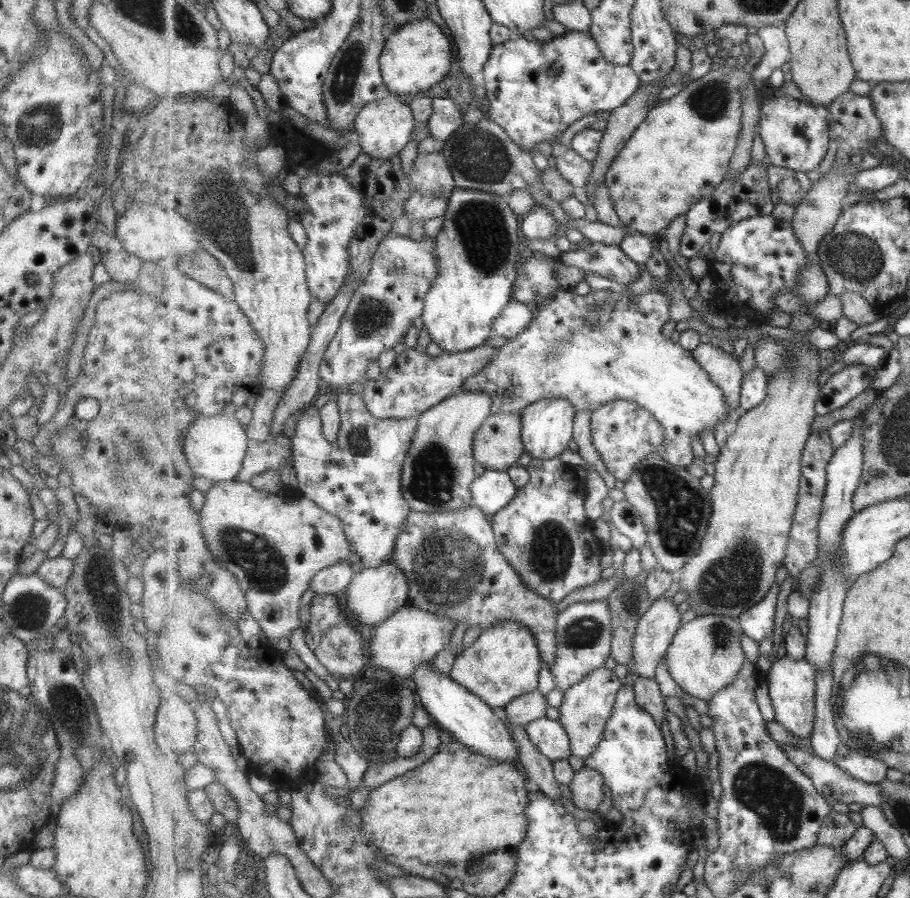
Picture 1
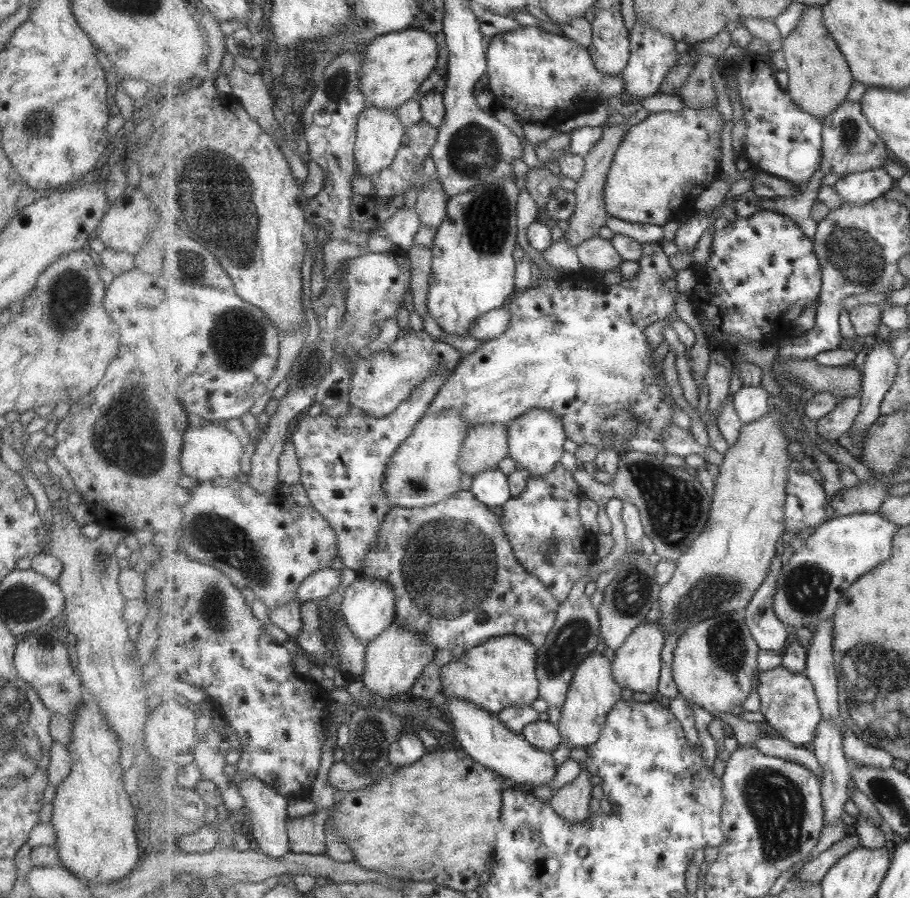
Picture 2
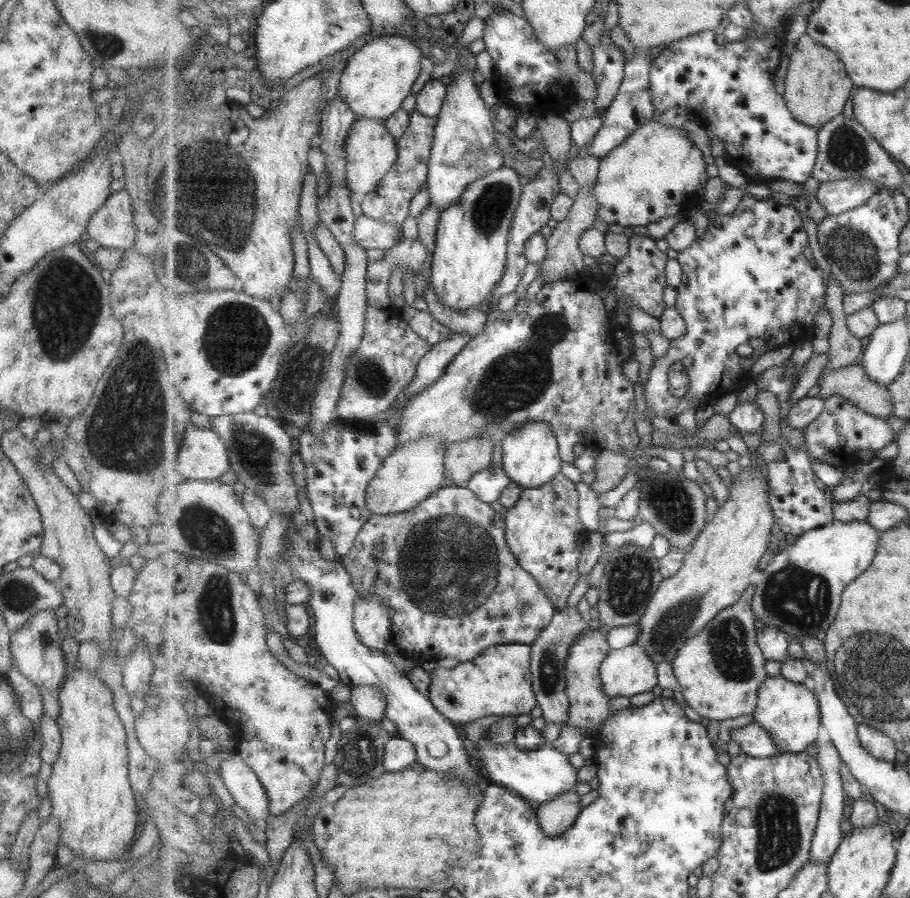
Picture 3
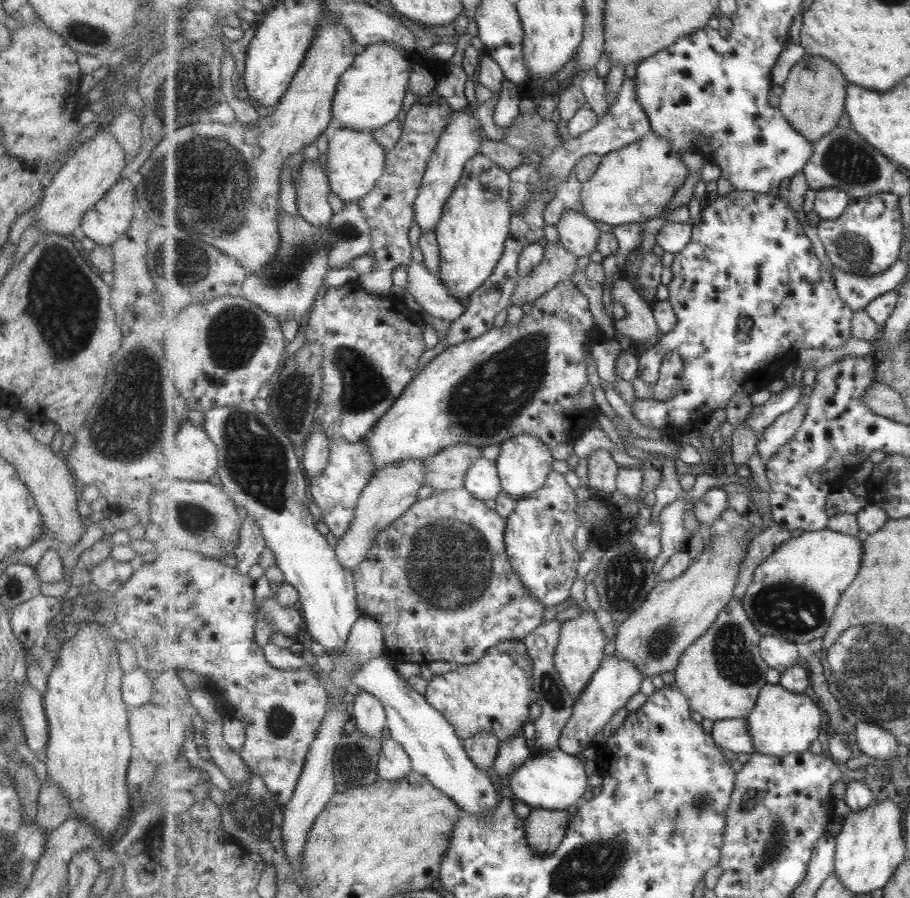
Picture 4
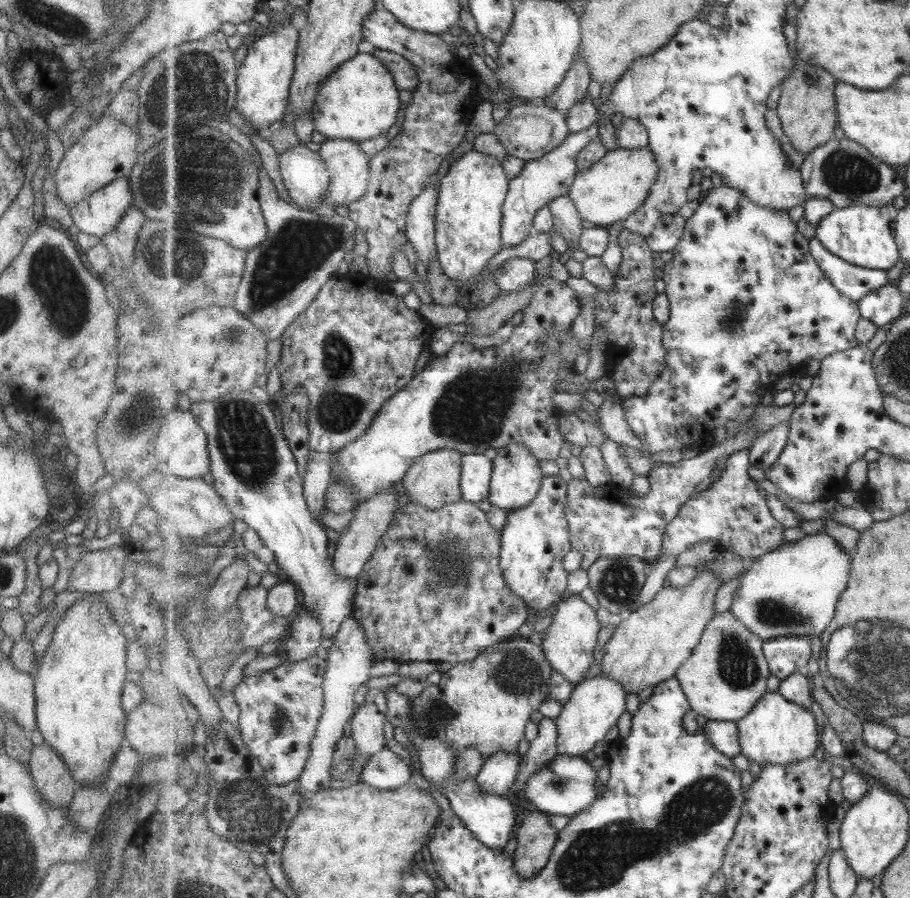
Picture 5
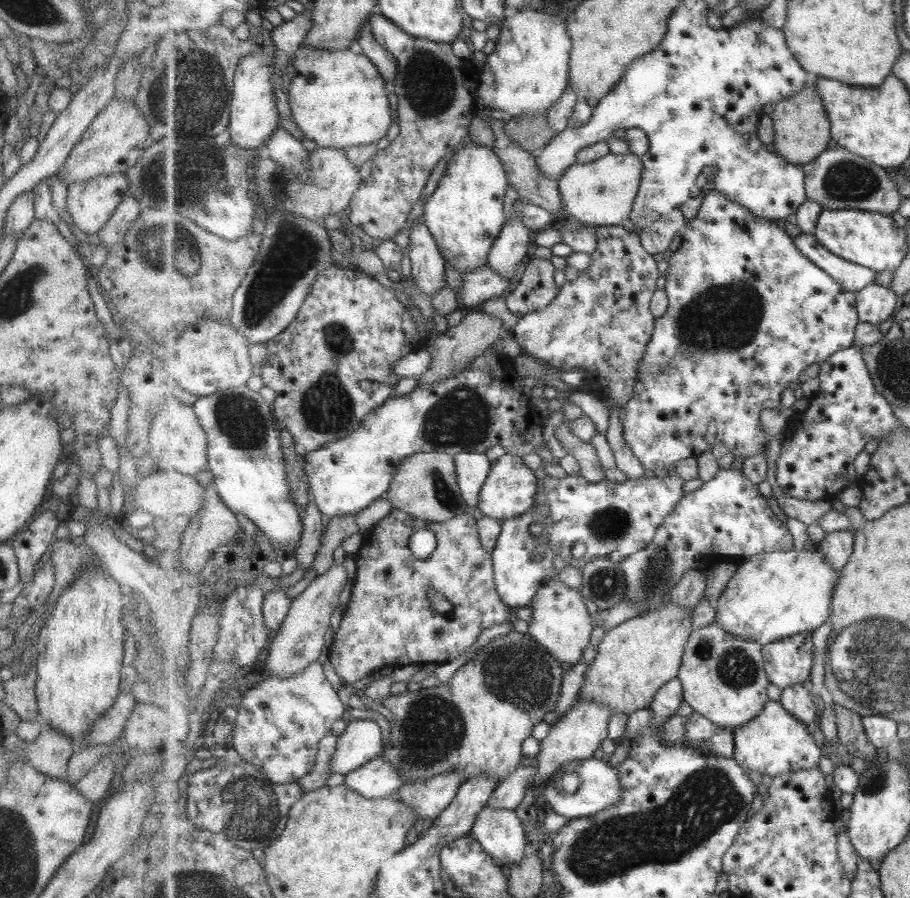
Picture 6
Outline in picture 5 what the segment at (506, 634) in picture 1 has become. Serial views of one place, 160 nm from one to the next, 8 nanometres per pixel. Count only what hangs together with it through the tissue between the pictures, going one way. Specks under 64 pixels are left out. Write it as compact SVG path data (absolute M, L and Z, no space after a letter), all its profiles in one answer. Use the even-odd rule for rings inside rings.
M516 636L485 649L475 660L454 664L441 674L436 685L426 684L424 691L411 698L414 726L427 738L444 739L457 753L476 748L487 760L498 752L517 752L521 740L526 738L529 720L536 719L541 702L548 700L548 682L556 674L542 646L525 637Z

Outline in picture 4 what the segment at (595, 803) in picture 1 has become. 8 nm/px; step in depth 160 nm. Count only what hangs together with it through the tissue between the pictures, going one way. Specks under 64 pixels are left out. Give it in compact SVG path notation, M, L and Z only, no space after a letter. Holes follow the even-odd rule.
M532 808L524 820L529 846L540 856L553 854L564 841L571 822L566 810Z

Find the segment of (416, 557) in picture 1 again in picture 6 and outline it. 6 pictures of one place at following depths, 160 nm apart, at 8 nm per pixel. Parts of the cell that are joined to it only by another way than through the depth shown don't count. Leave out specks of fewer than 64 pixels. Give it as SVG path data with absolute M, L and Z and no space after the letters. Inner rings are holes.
M394 509L389 516L383 518L383 520L381 520L375 528L365 536L360 549L355 553L355 557L357 571L355 581L351 586L352 597L347 606L347 610L343 612L343 617L341 618L339 628L334 636L334 642L331 645L329 652L329 660L331 661L332 668L337 672L343 684L355 684L355 682L359 682L359 680L363 680L363 678L371 676L373 672L377 672L385 667L394 668L409 666L409 664L423 666L431 663L441 664L449 662L450 660L455 660L455 658L463 656L465 650L477 642L479 634L481 634L485 628L491 628L491 626L495 626L495 624L503 624L503 622L511 620L511 616L513 616L514 609L503 601L500 591L497 590L496 572L494 570L492 552L485 550L484 544L481 543L478 520L473 519L470 512L461 514L448 522L431 523L424 519L417 519L404 511ZM421 529L431 530L437 536L437 550L433 552L430 556L431 558L428 560L417 560L417 558L415 558L416 556L410 550L410 541L413 534ZM429 587L433 587L442 598L448 599L452 604L452 609L448 613L438 613L437 610L435 610L435 606L433 606L433 602L431 602L431 598L429 598L429 594L427 594L427 588Z

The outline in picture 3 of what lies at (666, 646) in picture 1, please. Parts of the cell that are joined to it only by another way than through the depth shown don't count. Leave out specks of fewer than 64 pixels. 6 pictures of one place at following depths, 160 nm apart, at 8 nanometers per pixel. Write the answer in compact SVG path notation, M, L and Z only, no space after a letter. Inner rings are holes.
M637 644L619 650L611 650L609 656L602 661L600 673L601 680L604 683L605 694L608 694L610 698L614 696L630 698L636 694L652 692L659 684L656 662L649 658L647 650L643 650Z

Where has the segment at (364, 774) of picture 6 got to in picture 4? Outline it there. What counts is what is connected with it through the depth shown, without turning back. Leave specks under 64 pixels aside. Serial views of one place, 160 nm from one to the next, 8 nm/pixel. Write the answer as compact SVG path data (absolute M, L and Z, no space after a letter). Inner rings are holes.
M391 738L382 741L378 773L381 779L401 780L412 773L412 760L404 746Z

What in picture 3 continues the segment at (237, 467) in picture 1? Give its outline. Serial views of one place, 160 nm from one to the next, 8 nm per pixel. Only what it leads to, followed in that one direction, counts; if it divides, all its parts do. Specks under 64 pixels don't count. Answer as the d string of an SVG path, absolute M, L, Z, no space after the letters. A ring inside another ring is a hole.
M197 422L188 425L184 444L176 466L179 480L217 480L231 470L228 447L212 428L199 428Z

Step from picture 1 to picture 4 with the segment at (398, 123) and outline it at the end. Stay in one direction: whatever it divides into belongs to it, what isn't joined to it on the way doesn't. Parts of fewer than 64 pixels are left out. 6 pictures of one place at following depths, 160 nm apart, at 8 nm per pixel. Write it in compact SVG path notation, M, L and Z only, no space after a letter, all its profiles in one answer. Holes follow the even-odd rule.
M350 128L329 130L327 171L332 192L346 203L355 203L369 194L385 174L388 151L376 140L374 133Z

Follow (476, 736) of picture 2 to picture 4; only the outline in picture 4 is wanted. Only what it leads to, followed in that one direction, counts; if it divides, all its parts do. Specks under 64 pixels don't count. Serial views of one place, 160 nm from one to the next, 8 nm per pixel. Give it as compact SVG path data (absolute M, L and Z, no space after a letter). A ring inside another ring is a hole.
M555 749L533 753L532 757L510 774L509 786L519 802L530 808L545 810L567 810L569 806L578 806L589 797L589 776L585 772L585 763L577 756Z

